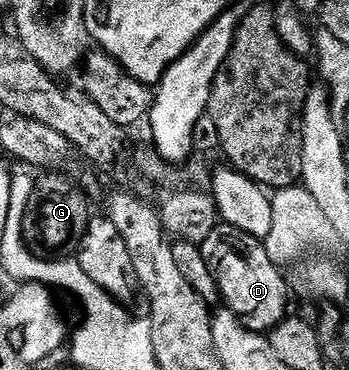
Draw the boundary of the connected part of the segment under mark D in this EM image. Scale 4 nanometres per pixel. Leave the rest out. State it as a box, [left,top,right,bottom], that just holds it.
[200,223,291,335]

